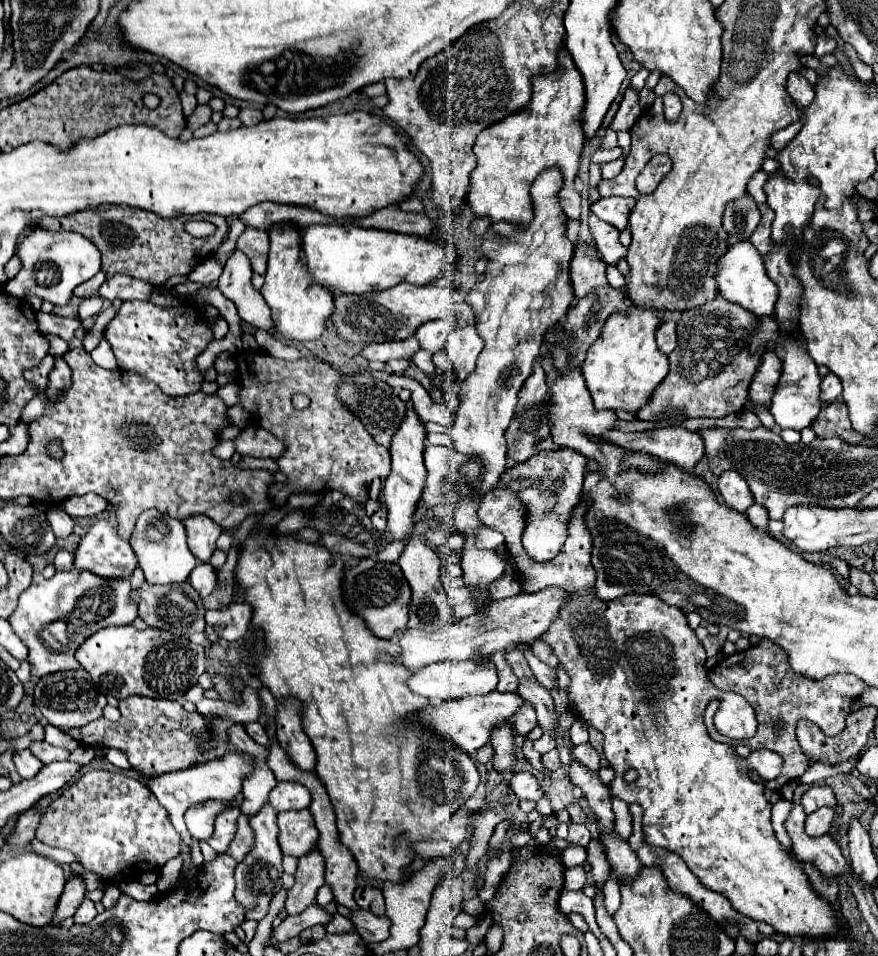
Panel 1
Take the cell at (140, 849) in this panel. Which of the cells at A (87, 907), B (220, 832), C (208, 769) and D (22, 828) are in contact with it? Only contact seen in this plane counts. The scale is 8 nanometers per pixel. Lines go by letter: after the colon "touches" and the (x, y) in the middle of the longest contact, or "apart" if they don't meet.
A: apart
B: apart
C: touches (161, 804)
D: touches (39, 823)

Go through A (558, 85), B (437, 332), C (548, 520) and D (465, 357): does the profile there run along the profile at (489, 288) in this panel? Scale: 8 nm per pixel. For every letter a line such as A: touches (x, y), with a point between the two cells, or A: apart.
A: touches (531, 198)
B: apart
C: touches (501, 474)
D: touches (480, 352)

